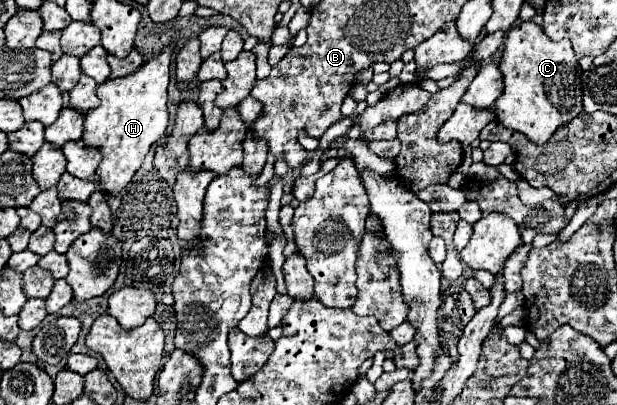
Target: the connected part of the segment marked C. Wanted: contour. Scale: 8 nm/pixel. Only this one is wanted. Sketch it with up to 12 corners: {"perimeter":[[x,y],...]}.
{"perimeter":[[505,36],[495,116],[545,144],[583,112],[571,40]]}

